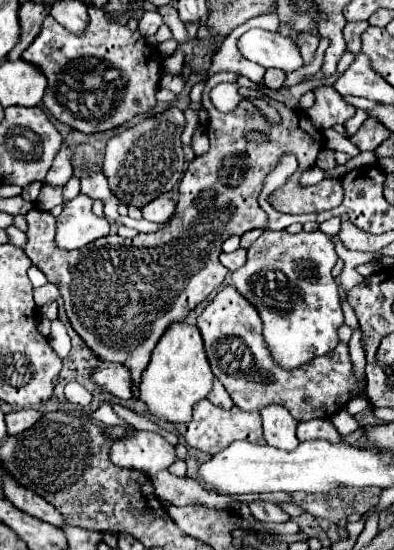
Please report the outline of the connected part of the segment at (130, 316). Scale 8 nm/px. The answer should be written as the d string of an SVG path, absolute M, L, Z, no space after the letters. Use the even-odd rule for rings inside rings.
M217 72L205 82L203 108L209 112L207 132L209 132L211 146L209 146L209 152L195 156L189 162L187 172L185 172L183 180L179 182L179 208L165 228L151 232L151 234L137 234L135 238L121 238L117 234L109 234L109 236L103 236L103 238L91 242L89 246L85 246L81 250L65 252L55 246L55 240L53 240L55 238L55 218L49 212L41 212L41 210L33 208L25 216L27 224L29 224L25 254L31 258L33 266L37 266L47 276L47 280L59 288L61 298L65 302L63 306L69 316L69 322L71 322L73 330L81 336L81 340L89 346L93 356L99 358L101 362L119 362L131 370L131 382L135 382L135 394L133 394L135 400L139 400L139 392L137 392L139 378L141 378L143 370L147 368L151 352L153 352L155 344L159 342L159 338L163 336L163 332L167 330L167 326L171 322L185 320L185 316L197 304L201 304L213 290L217 290L219 284L225 280L227 270L219 262L223 238L227 240L235 234L243 236L245 232L249 232L253 228L265 228L267 214L257 204L257 196L259 196L265 174L277 164L281 154L295 154L299 160L299 170L311 168L315 164L315 156L323 144L323 134L319 130L315 130L315 126L311 124L311 120L307 118L305 112L291 110L273 98L267 98L263 94L253 92L253 96L265 98L283 118L283 122L279 126L269 126L265 122L265 118L249 102L251 90L243 92L243 96L245 96L243 102L231 114L217 112L215 106L211 104L211 98L209 98L211 88L217 86L219 82L237 82L237 78L239 78L239 74L233 74L233 72ZM251 130L267 134L267 140L265 142L247 140L247 132L251 132Z

